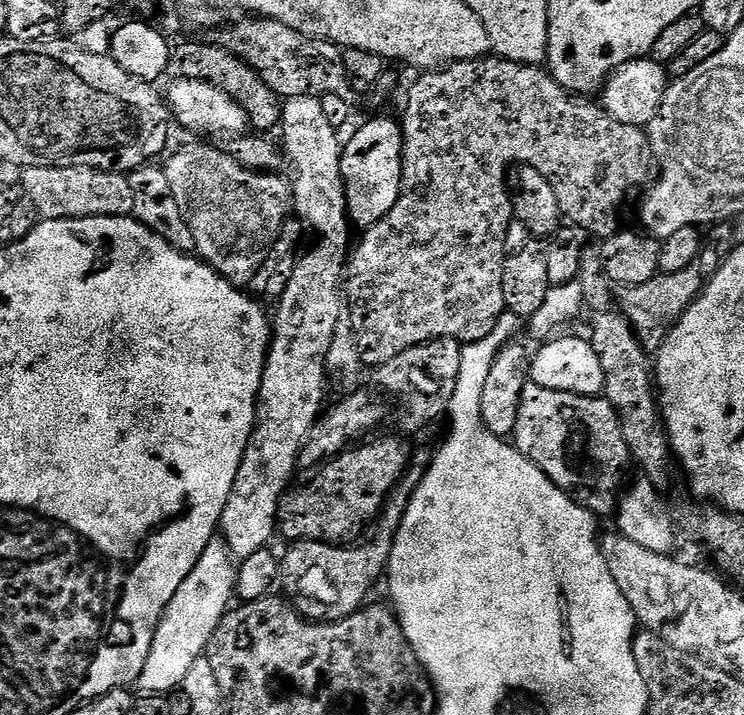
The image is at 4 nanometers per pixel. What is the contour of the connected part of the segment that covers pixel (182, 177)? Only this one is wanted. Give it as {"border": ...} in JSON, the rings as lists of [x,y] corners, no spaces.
{"border":[[[196,144],[193,148],[174,152],[167,157],[168,164],[165,163],[163,169],[166,182],[170,182],[174,202],[178,202],[184,228],[192,235],[192,244],[196,247],[195,255],[229,283],[237,286],[247,285],[268,256],[268,251],[272,249],[272,243],[275,242],[276,235],[280,233],[286,219],[284,203],[289,203],[290,188],[285,177],[283,180],[282,177],[272,176],[276,174],[269,174],[267,171],[252,172],[237,164],[227,151],[219,152],[206,144]]]}

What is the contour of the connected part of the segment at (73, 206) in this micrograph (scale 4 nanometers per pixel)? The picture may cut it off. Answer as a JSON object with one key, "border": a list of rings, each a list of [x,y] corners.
{"border":[[[34,166],[19,173],[19,187],[34,204],[37,217],[46,220],[81,220],[95,216],[126,216],[134,206],[134,190],[122,172],[99,172],[93,168]]]}

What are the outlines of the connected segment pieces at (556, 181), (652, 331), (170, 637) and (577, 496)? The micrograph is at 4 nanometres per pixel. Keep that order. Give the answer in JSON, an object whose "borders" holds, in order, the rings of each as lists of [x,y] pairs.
{"borders":[[[[489,54],[483,60],[458,60],[446,68],[425,71],[421,76],[424,77],[409,90],[408,105],[404,108],[404,120],[402,119],[404,157],[398,202],[394,202],[391,210],[361,235],[364,237],[361,238],[360,245],[357,248],[355,245],[351,249],[346,265],[346,275],[342,281],[342,296],[346,301],[346,319],[352,326],[352,341],[356,343],[356,355],[361,365],[385,364],[390,362],[390,358],[402,354],[402,350],[410,350],[414,346],[438,338],[454,338],[459,340],[461,345],[478,342],[494,330],[495,323],[506,311],[502,298],[502,270],[506,259],[504,250],[506,230],[514,222],[508,181],[510,169],[513,166],[533,168],[542,179],[547,180],[548,187],[554,190],[554,198],[560,207],[561,217],[589,237],[597,236],[597,241],[600,242],[609,240],[618,231],[616,211],[623,206],[628,192],[634,191],[647,178],[648,164],[650,168],[648,134],[644,128],[618,122],[618,118],[604,111],[597,101],[595,104],[587,95],[567,92],[552,77],[551,72],[543,67],[501,60],[499,56]]],[[[699,263],[686,266],[686,270],[678,270],[678,274],[666,274],[660,272],[654,278],[650,278],[650,282],[642,282],[642,286],[634,286],[633,288],[623,289],[622,295],[619,297],[618,307],[624,313],[626,319],[632,323],[632,329],[636,331],[636,337],[640,339],[640,344],[648,353],[655,354],[659,352],[664,344],[664,339],[672,333],[672,327],[682,318],[682,314],[686,314],[686,310],[698,299],[704,290],[706,283],[706,272],[700,269]]],[[[214,538],[199,556],[194,569],[186,576],[182,585],[178,586],[177,593],[171,598],[166,610],[163,612],[163,618],[160,619],[155,630],[155,636],[152,639],[150,652],[147,654],[142,674],[139,675],[136,683],[138,688],[143,689],[143,693],[165,695],[174,689],[177,691],[183,685],[186,674],[190,672],[190,667],[196,660],[203,657],[214,630],[220,625],[220,619],[223,618],[225,612],[229,611],[230,605],[233,603],[231,600],[234,600],[235,590],[236,568],[234,567],[233,557],[228,555],[228,548],[225,546],[223,539]]],[[[531,382],[525,383],[522,398],[518,402],[518,422],[514,433],[514,446],[530,462],[548,473],[549,478],[571,500],[581,504],[597,517],[611,517],[625,487],[624,467],[629,467],[630,457],[626,438],[622,438],[622,426],[618,414],[610,402],[597,396],[579,396],[576,393],[564,393],[562,390],[550,390]]]]}

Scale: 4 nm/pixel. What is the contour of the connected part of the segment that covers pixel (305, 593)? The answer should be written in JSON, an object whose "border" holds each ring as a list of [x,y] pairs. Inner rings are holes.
{"border":[[[420,448],[417,452],[415,449],[411,453],[408,469],[389,492],[388,499],[380,510],[378,523],[371,529],[373,532],[368,544],[341,546],[323,544],[321,540],[297,540],[289,547],[292,549],[284,557],[279,557],[278,576],[281,581],[288,580],[287,599],[304,619],[313,622],[335,622],[345,620],[350,614],[365,607],[369,599],[368,591],[375,586],[379,576],[381,579],[385,575],[396,531],[400,529],[412,493],[424,481],[429,463],[430,452],[426,449]]]}

